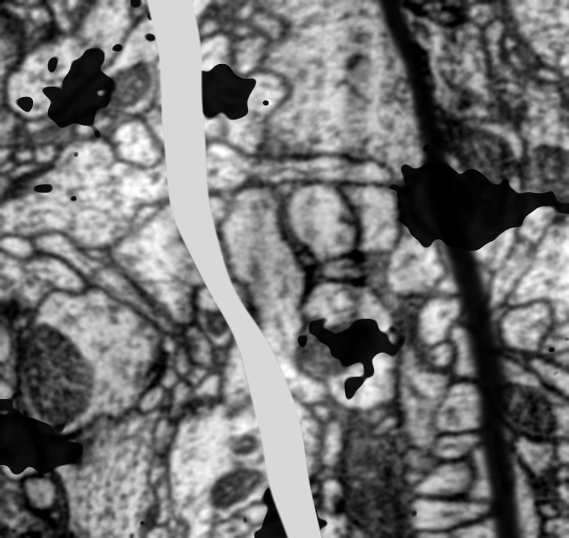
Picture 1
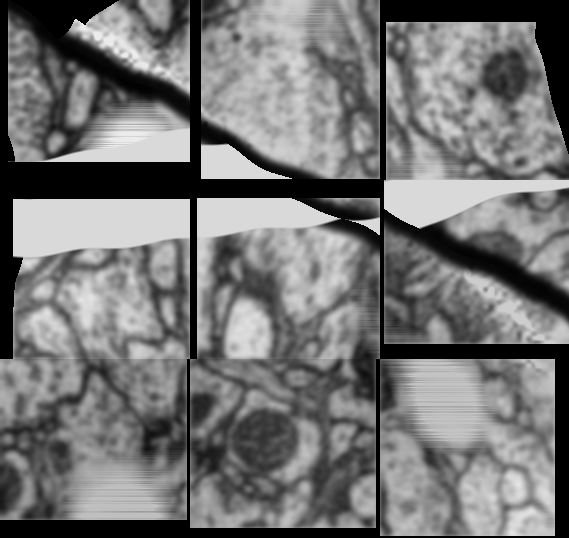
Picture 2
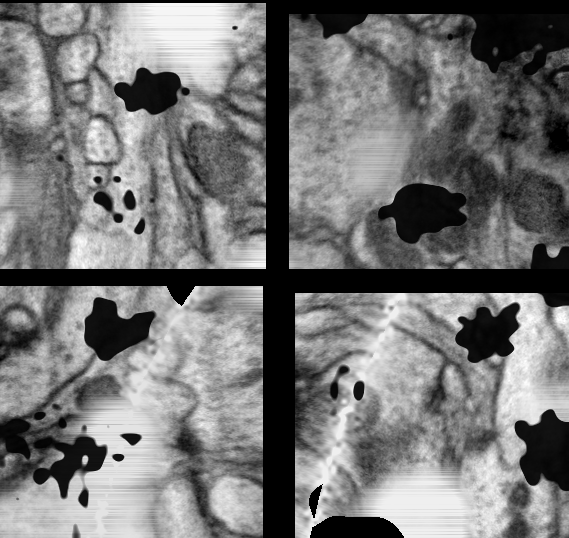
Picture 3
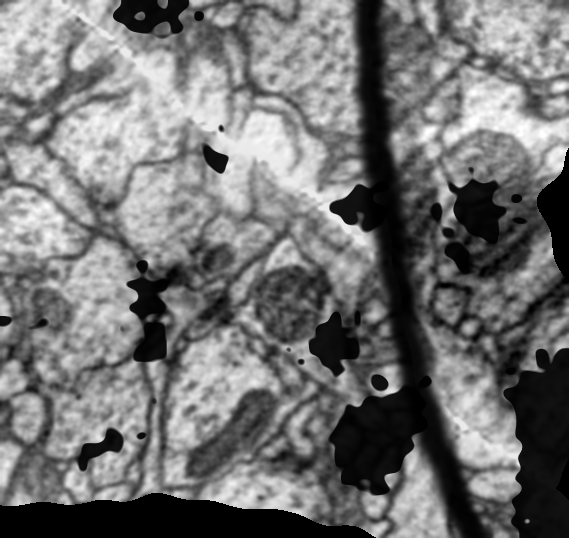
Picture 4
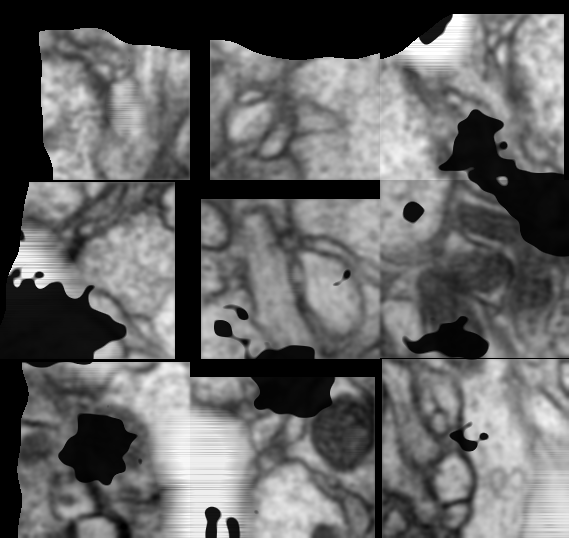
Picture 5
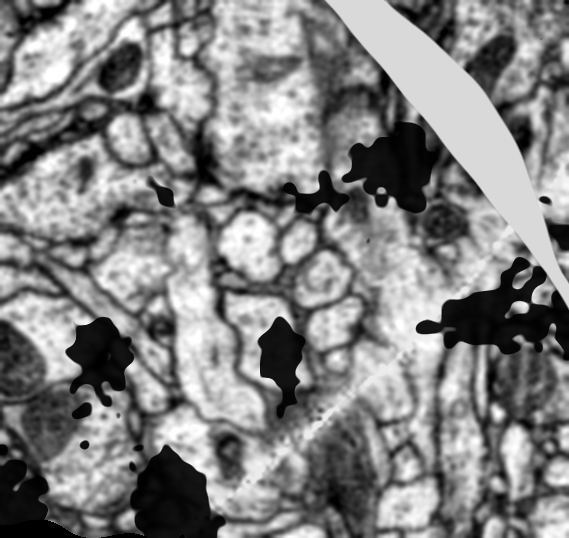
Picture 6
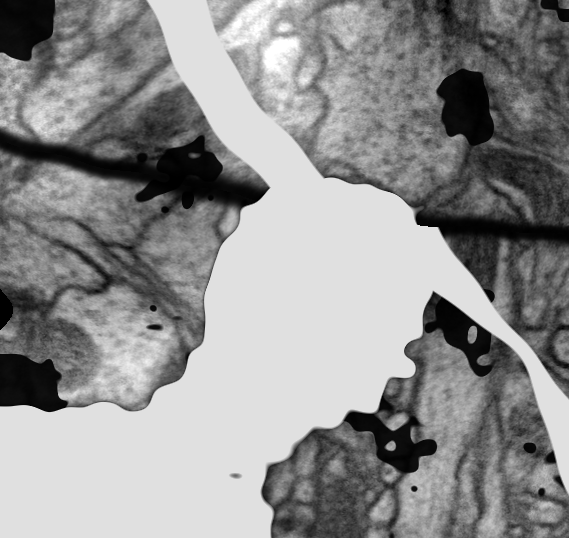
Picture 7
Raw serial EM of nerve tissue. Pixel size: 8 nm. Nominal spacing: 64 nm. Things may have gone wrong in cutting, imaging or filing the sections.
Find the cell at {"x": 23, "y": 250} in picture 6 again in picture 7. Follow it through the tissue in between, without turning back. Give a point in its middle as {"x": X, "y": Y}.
{"x": 14, "y": 223}

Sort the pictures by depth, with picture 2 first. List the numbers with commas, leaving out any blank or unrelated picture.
2, 4, 5, 7, 1, 3, 6

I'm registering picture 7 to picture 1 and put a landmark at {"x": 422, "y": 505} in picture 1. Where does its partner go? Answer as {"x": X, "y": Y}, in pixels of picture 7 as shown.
{"x": 373, "y": 529}

